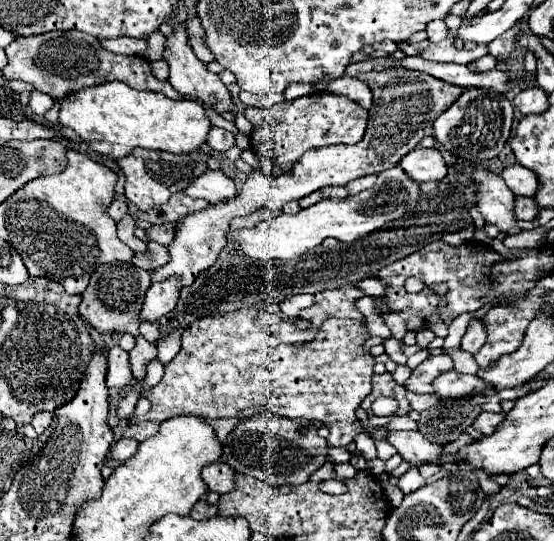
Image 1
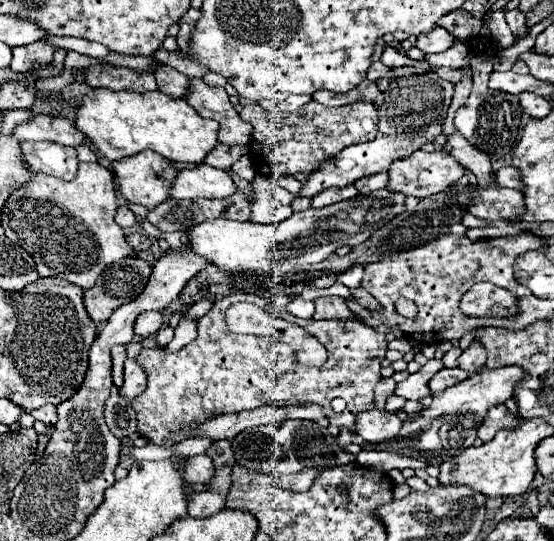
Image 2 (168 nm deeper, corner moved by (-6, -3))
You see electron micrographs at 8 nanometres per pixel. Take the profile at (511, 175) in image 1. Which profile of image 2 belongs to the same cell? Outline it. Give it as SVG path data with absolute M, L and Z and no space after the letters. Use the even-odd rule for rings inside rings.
M502 166L494 172L494 180L498 186L506 186L506 188L516 188L520 190L522 182L520 182L520 174L514 166Z

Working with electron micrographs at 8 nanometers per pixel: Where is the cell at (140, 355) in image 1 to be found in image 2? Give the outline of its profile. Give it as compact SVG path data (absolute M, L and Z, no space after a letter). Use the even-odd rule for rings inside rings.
M128 358L124 364L124 384L122 388L118 388L118 392L128 400L132 400L140 396L144 390L146 390L146 372L142 372L142 368L138 368L138 364Z

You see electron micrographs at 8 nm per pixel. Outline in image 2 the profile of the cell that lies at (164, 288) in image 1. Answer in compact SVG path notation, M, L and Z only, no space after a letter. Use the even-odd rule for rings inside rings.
M162 312L140 314L136 318L136 322L134 322L134 334L142 336L142 338L148 338L148 336L156 334L162 328L162 322L164 322L164 314Z

